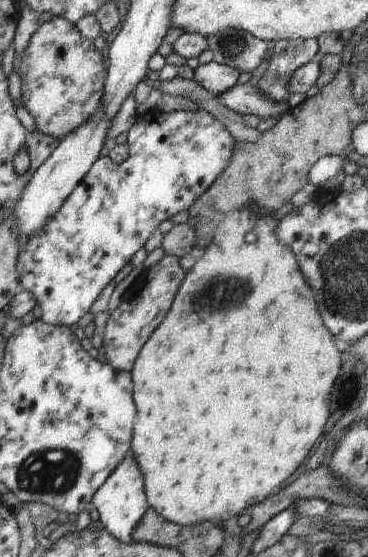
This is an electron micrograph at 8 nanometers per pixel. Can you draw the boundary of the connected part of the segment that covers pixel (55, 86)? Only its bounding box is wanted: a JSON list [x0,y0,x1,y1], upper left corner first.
[16,16,107,140]

